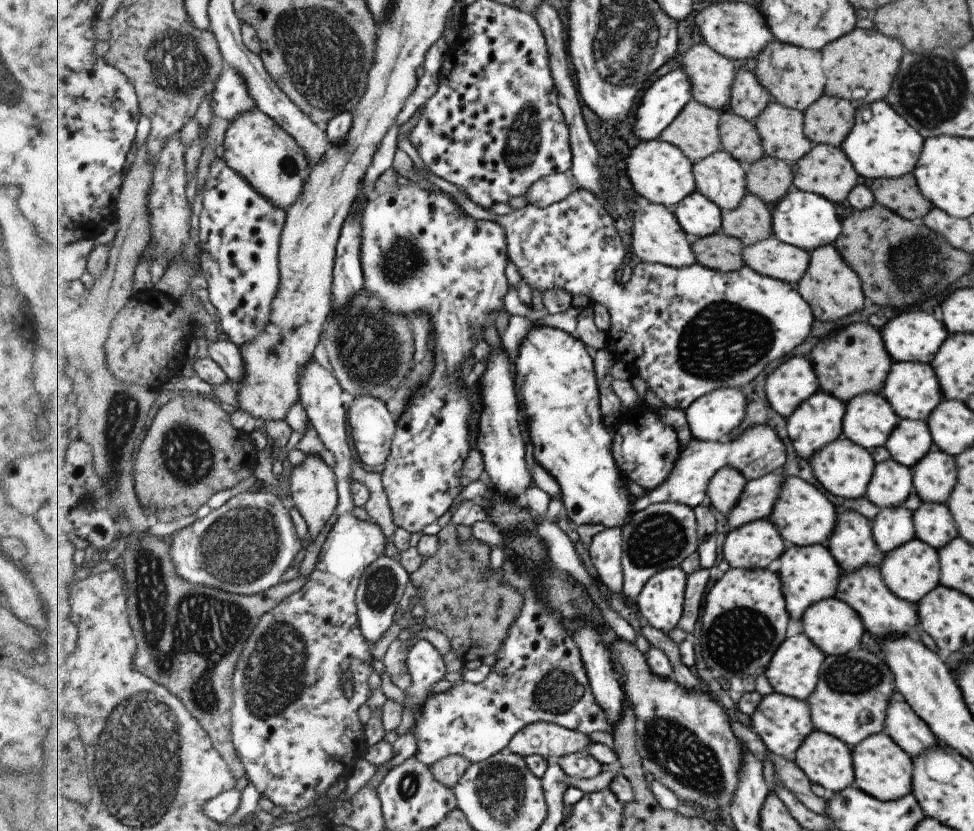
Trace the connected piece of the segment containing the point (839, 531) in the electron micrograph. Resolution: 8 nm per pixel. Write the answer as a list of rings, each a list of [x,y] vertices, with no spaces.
[[[841,509],[837,526],[827,539],[826,547],[844,573],[861,570],[863,566],[878,564],[882,552],[871,538],[869,522],[851,509]]]

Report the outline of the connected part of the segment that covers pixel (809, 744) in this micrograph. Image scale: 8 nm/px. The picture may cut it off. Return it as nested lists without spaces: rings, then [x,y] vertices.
[[[814,730],[798,750],[795,762],[800,772],[832,794],[854,784],[852,756],[850,746],[843,741]]]

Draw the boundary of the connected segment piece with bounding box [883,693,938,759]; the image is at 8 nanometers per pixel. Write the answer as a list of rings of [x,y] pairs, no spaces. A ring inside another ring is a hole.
[[[898,694],[887,703],[883,732],[912,759],[938,744],[927,725]]]

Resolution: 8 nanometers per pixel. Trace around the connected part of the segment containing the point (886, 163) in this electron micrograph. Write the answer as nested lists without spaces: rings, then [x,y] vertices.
[[[884,99],[870,103],[863,111],[858,110],[855,112],[855,132],[851,132],[851,136],[847,136],[847,144],[839,146],[849,158],[855,172],[863,178],[871,179],[892,179],[910,173],[917,162],[924,138],[915,132],[915,129],[911,128]]]

